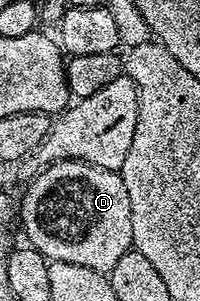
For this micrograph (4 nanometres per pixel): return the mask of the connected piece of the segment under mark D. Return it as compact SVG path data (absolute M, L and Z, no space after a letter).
M56 160L41 171L43 172L30 184L29 189L26 190L25 197L19 200L19 228L20 231L21 228L25 231L25 236L29 239L26 240L28 247L39 250L39 254L43 254L45 259L50 262L75 262L75 266L87 266L87 270L109 273L115 266L115 262L119 262L119 258L123 258L123 254L127 254L133 248L131 198L127 195L127 186L123 186L123 178L120 172L95 168L79 160Z

